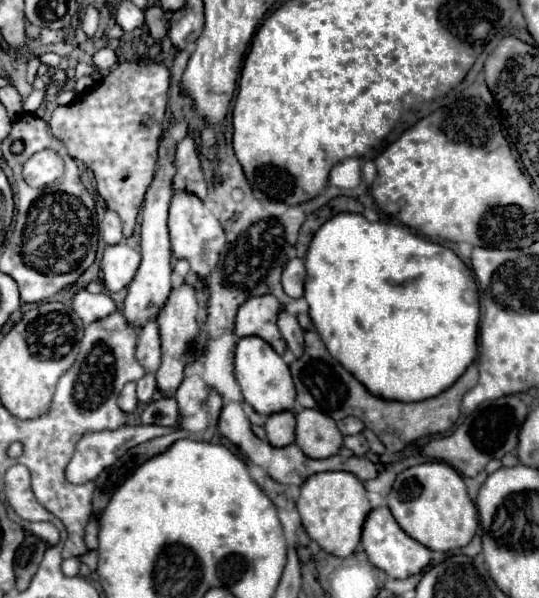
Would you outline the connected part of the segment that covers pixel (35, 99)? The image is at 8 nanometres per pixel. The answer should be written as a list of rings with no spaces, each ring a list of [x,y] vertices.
[[[45,86],[42,91],[33,90],[27,99],[23,101],[23,111],[24,113],[34,114],[36,110],[40,107],[44,94],[48,90],[48,86]]]

